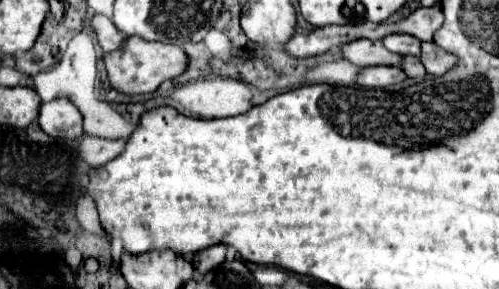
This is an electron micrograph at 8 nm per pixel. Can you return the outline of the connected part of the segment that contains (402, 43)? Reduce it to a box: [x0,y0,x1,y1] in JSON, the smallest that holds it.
[382,34,420,56]

